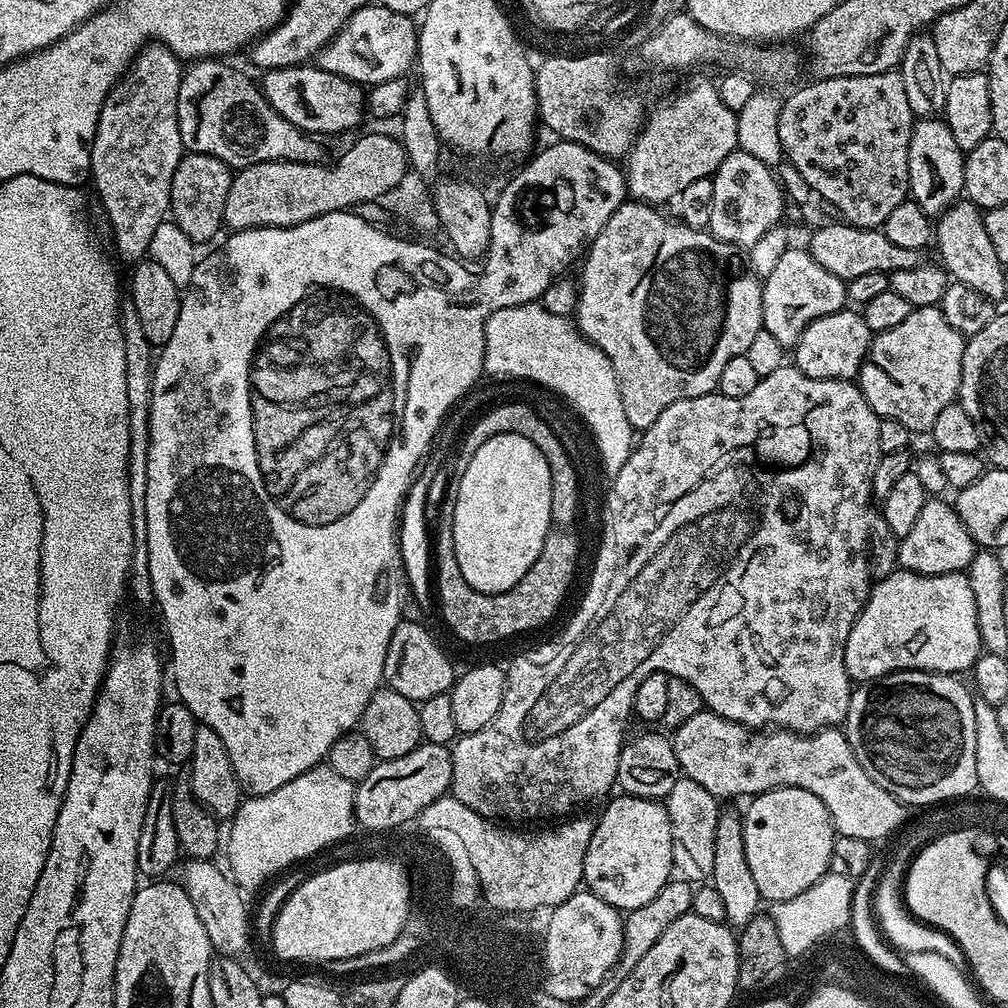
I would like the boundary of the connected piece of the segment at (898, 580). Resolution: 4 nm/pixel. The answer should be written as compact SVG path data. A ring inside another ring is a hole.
M895 570L885 580L877 579L872 585L872 593L868 596L868 602L860 617L852 624L850 638L844 647L846 658L846 670L853 681L863 682L877 680L879 676L885 676L891 672L947 672L949 674L964 674L971 669L977 658L982 655L982 645L978 634L978 612L974 606L974 590L970 590L970 582L964 572L951 572L950 574L938 574L937 576L923 576L917 572Z

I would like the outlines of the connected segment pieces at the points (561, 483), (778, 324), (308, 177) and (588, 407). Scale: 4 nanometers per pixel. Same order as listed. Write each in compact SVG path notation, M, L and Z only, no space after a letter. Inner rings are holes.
M512 400L509 404L500 404L497 408L492 408L488 413L486 412L477 415L471 421L467 431L463 433L458 446L464 449L464 456L458 452L455 453L460 464L470 466L468 456L474 458L478 446L490 442L490 438L494 438L498 434L522 434L522 438L530 438L530 442L534 442L534 446L538 446L542 458L546 458L546 462L550 466L550 478L552 479L550 510L552 511L553 523L558 526L572 526L568 524L575 522L576 511L580 508L580 478L582 476L577 466L570 460L569 454L563 449L562 443L559 442L556 428L553 425L548 425L530 405L523 404L520 400Z
M789 246L772 273L763 277L762 283L764 328L774 334L775 340L782 342L785 350L795 349L798 338L802 338L802 330L806 330L810 322L818 322L818 318L826 318L826 314L839 312L849 303L845 281L830 274L826 266L818 266L804 246Z
M384 132L358 137L337 164L303 164L293 160L251 164L233 175L226 198L225 225L238 232L247 228L298 226L298 222L310 222L310 218L322 214L353 209L356 203L379 201L388 190L401 187L409 172L408 151L395 135L387 136Z
M539 301L492 313L485 324L484 369L487 375L532 380L565 396L580 411L579 419L596 442L599 467L605 472L605 477L616 476L618 470L626 466L626 458L630 458L634 447L634 430L630 426L630 418L626 418L626 410L622 410L622 394L618 390L617 375L614 374L610 360L581 335L571 317L550 314Z

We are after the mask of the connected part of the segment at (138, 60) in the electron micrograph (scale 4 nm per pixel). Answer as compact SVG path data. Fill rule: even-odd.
M159 42L149 43L141 48L139 55L129 64L99 112L91 146L89 175L112 226L116 250L128 266L134 266L147 257L150 239L169 213L172 176L185 151L177 116L178 90L183 73L180 58L168 47Z

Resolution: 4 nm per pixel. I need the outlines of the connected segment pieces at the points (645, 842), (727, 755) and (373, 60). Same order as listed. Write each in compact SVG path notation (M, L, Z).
M616 794L604 806L604 813L596 820L596 829L586 850L583 883L587 891L627 914L638 906L646 906L646 902L650 902L650 898L654 898L654 894L658 894L658 890L662 890L662 886L666 886L673 879L670 818L661 801L647 800L641 796Z
M702 710L675 728L671 741L681 773L717 798L751 798L775 788L810 790L826 806L832 827L839 835L869 842L895 833L905 823L905 805L862 770L862 762L854 758L848 737L839 727L821 728L811 734L757 730Z
M369 2L365 8L358 10L342 30L329 44L320 51L318 67L330 70L330 74L338 74L347 80L353 80L361 86L373 86L382 82L389 82L390 78L407 77L408 67L417 63L416 46L418 43L418 24L412 16L398 14L390 10L382 2Z

